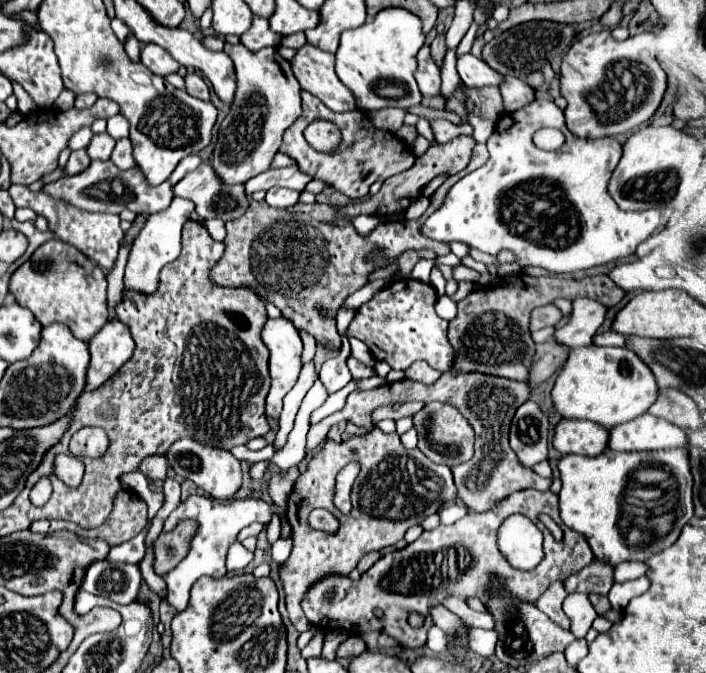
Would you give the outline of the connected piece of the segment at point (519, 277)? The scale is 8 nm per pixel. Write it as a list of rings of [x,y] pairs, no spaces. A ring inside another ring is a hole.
[[[516,274],[506,278],[504,288],[486,288],[474,290],[464,300],[458,302],[458,316],[450,322],[448,338],[456,350],[456,372],[482,372],[494,374],[510,380],[528,382],[528,374],[532,368],[532,354],[536,350],[536,342],[530,336],[528,320],[530,312],[538,306],[548,304],[554,298],[586,296],[606,304],[608,308],[618,304],[624,292],[610,280],[606,274],[590,276],[582,280],[562,280],[562,278],[532,278],[526,274]]]

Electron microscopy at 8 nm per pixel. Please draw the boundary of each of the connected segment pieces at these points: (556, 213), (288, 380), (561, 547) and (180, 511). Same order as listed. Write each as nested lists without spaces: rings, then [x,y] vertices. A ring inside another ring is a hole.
[[[534,100],[516,112],[506,112],[500,118],[494,134],[488,138],[488,152],[488,162],[460,178],[450,188],[444,204],[424,222],[420,228],[424,236],[446,244],[458,240],[486,254],[498,254],[502,248],[508,248],[516,252],[522,268],[540,266],[550,272],[578,272],[634,254],[638,244],[648,240],[660,226],[664,226],[672,214],[668,206],[642,212],[622,212],[606,190],[610,174],[622,156],[622,144],[614,136],[596,140],[576,138],[566,128],[564,112],[552,100]],[[544,126],[562,130],[566,136],[562,148],[554,152],[536,148],[532,136]]]
[[[286,318],[268,320],[262,330],[262,340],[270,350],[270,376],[272,376],[272,386],[270,386],[270,392],[266,398],[266,416],[280,420],[282,398],[286,396],[286,392],[292,390],[292,386],[296,384],[298,374],[302,370],[302,340],[300,340],[296,326],[292,326],[292,322],[288,322]]]
[[[520,490],[514,492],[488,512],[482,514],[468,514],[462,520],[450,524],[450,526],[438,526],[434,530],[422,532],[422,536],[408,544],[402,550],[394,550],[384,554],[358,582],[352,582],[350,578],[324,578],[316,582],[306,598],[302,600],[306,618],[320,630],[346,630],[350,634],[356,632],[386,632],[388,636],[396,638],[400,644],[408,648],[422,648],[426,646],[428,630],[434,626],[430,610],[434,606],[440,606],[444,598],[450,594],[466,600],[470,596],[484,600],[488,594],[492,594],[496,580],[502,584],[500,592],[504,592],[510,598],[516,598],[520,602],[536,602],[544,590],[552,582],[564,582],[570,574],[580,572],[584,566],[588,566],[594,560],[592,550],[588,548],[588,542],[582,534],[574,532],[572,528],[564,526],[558,514],[558,496],[554,492],[538,492],[538,490]],[[514,512],[526,514],[532,518],[532,522],[540,524],[540,530],[544,534],[546,542],[546,558],[530,572],[514,570],[498,552],[496,548],[496,530],[502,524],[502,520]],[[540,514],[548,514],[556,520],[560,528],[564,528],[564,540],[556,542],[550,534],[550,530],[540,522]],[[374,610],[382,610],[384,618],[376,620]],[[416,610],[426,616],[426,624],[420,630],[414,630],[406,620],[404,612]]]
[[[192,494],[186,500],[180,502],[180,506],[168,516],[164,522],[164,532],[172,532],[182,520],[194,520],[198,524],[194,536],[190,538],[188,554],[180,560],[176,568],[172,568],[168,574],[162,574],[162,580],[166,582],[166,594],[164,600],[168,602],[177,611],[183,611],[188,606],[188,592],[192,584],[200,576],[214,576],[214,578],[224,578],[226,576],[226,552],[232,542],[236,542],[236,536],[242,528],[246,528],[252,522],[270,522],[272,514],[280,514],[280,508],[274,504],[266,504],[262,500],[224,500],[218,502],[208,496],[198,496]]]

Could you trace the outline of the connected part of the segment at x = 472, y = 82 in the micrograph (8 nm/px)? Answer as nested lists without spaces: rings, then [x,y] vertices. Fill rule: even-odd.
[[[464,54],[458,58],[458,74],[466,86],[474,86],[474,88],[480,88],[486,84],[500,86],[500,82],[502,82],[500,74],[496,74],[482,58],[476,58],[472,54]],[[498,76],[500,76],[500,80],[498,80]]]

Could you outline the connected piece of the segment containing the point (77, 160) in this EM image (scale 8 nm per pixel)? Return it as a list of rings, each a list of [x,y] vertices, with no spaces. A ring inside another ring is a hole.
[[[74,150],[70,154],[70,160],[66,164],[66,174],[78,174],[82,172],[84,168],[88,168],[90,164],[90,158],[88,158],[88,152],[86,150]]]

